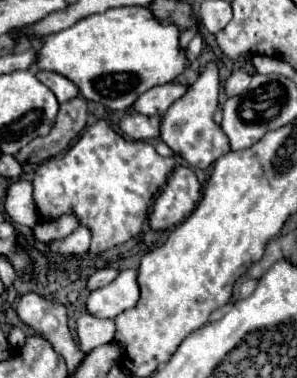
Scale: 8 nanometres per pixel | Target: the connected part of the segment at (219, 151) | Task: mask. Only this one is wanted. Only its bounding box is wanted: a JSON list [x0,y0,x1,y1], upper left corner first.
[161,62,229,170]

